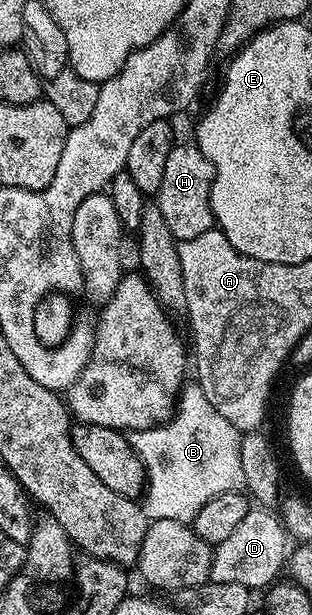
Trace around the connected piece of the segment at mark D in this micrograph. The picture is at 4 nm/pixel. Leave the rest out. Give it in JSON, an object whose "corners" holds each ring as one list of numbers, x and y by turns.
{"corners":[[252,506,242,523,213,547,208,578,213,584,238,582,238,586,246,586,249,590,264,590,285,571,289,559,290,537,284,529,284,521,267,507]]}

